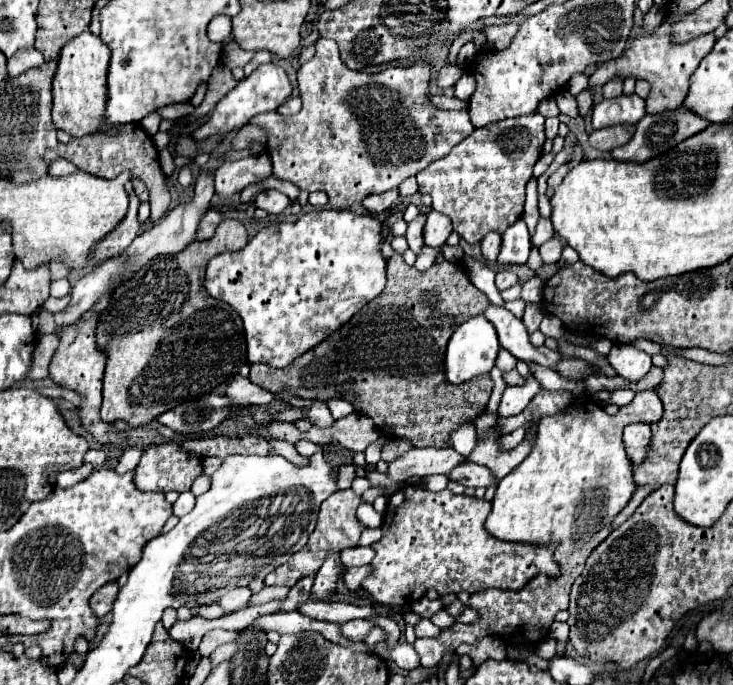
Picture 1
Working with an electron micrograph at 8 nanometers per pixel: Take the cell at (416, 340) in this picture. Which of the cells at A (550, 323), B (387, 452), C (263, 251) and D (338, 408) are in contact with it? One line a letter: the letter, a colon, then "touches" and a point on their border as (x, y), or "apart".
A: apart
B: touches (404, 438)
C: touches (332, 332)
D: touches (344, 399)

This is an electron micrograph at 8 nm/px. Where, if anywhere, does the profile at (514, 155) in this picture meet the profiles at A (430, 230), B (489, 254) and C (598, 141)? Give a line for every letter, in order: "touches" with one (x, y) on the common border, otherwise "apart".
A: touches (447, 216)
B: touches (489, 232)
C: apart

